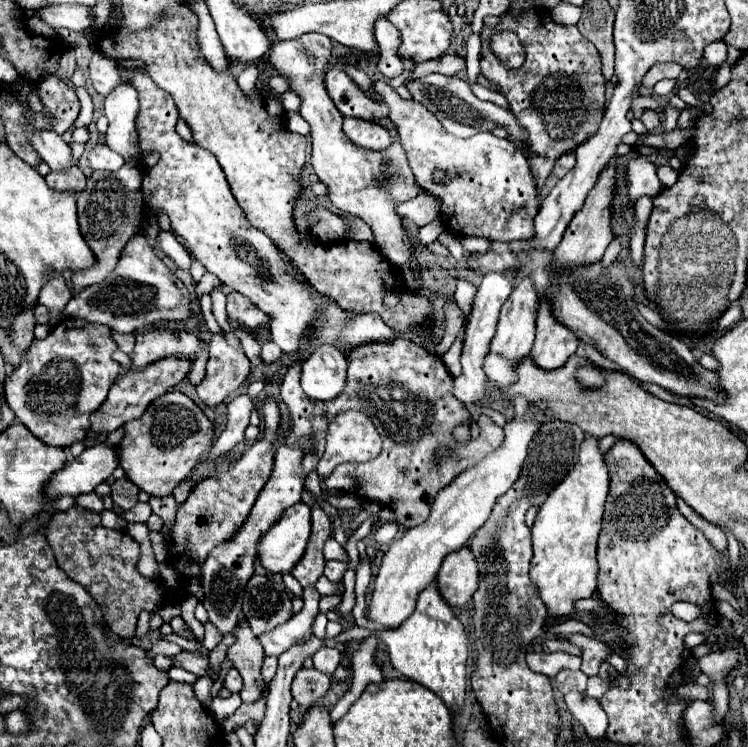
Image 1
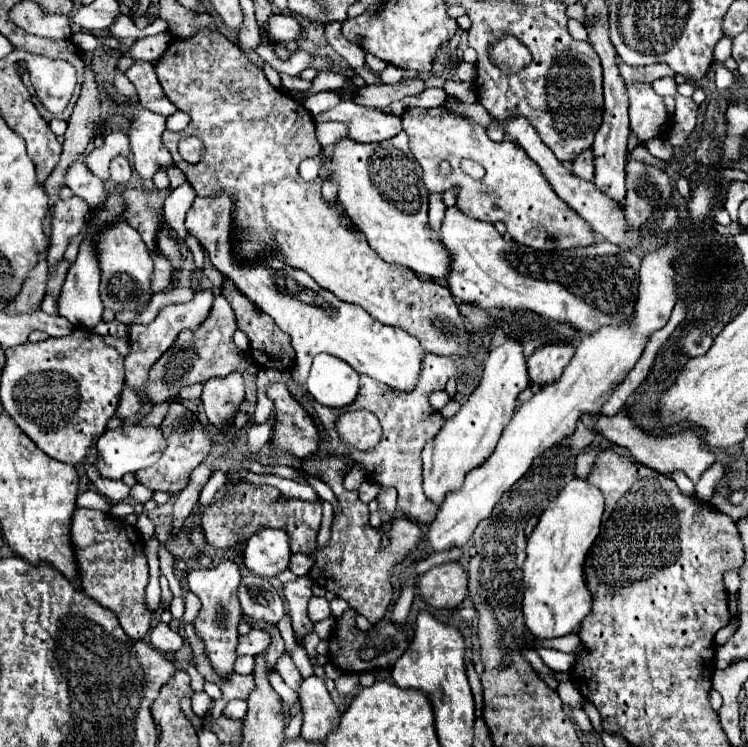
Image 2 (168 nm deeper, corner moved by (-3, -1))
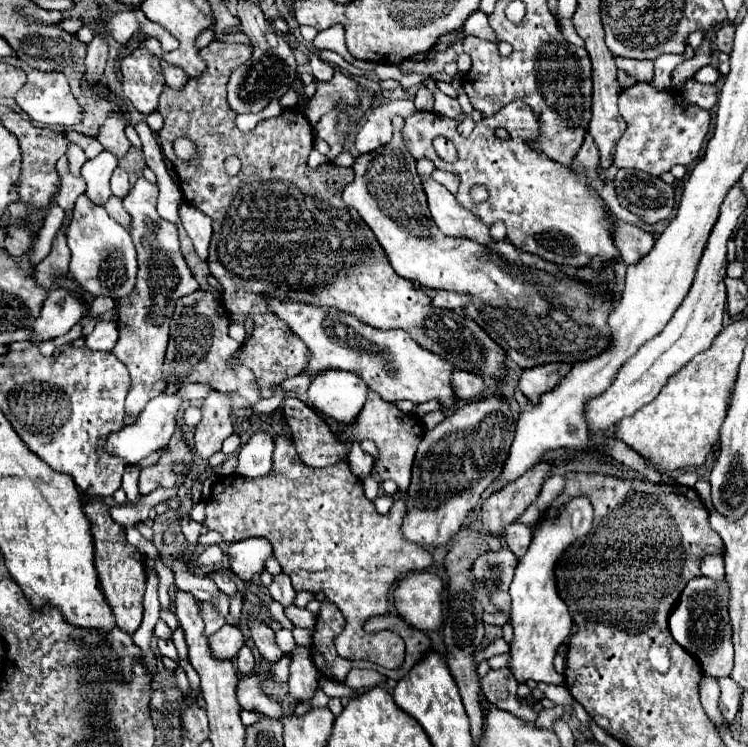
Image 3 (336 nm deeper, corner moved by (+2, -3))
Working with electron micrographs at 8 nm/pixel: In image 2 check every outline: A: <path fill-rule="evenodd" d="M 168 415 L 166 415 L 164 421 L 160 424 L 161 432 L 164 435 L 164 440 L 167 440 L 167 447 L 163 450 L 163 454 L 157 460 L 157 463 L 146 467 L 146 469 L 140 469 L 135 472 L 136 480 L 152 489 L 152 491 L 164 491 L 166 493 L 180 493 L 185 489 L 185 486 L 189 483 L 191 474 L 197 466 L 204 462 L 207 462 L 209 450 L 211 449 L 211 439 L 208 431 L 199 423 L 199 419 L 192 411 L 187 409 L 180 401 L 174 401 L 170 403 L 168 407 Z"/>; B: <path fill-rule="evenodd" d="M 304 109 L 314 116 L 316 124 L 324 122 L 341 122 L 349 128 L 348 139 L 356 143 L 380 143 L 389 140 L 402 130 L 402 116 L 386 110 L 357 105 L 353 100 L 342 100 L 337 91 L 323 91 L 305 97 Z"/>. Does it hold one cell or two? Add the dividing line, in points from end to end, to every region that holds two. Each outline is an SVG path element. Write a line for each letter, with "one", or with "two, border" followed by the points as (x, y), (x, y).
A: one
B: two, border (342, 100), (333, 107), (313, 115)

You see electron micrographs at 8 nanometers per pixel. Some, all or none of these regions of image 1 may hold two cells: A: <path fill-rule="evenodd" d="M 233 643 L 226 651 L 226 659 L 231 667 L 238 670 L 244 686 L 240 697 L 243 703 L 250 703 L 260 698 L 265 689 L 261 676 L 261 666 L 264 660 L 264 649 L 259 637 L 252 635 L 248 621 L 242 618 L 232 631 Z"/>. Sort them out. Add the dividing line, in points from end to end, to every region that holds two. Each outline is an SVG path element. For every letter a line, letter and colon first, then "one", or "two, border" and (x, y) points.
A: one

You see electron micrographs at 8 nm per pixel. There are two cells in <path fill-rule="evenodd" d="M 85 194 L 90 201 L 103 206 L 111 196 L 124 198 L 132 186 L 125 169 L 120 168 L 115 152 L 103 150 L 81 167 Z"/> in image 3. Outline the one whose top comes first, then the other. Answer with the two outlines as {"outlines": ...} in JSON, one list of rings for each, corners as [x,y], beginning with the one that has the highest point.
{"outlines":[[[[103,150],[93,159],[87,159],[81,167],[81,176],[85,182],[85,194],[90,201],[103,206],[113,196],[111,175],[119,166],[115,152]]],[[[116,167],[111,175],[111,190],[113,196],[124,198],[128,195],[132,184],[125,169]]]]}

